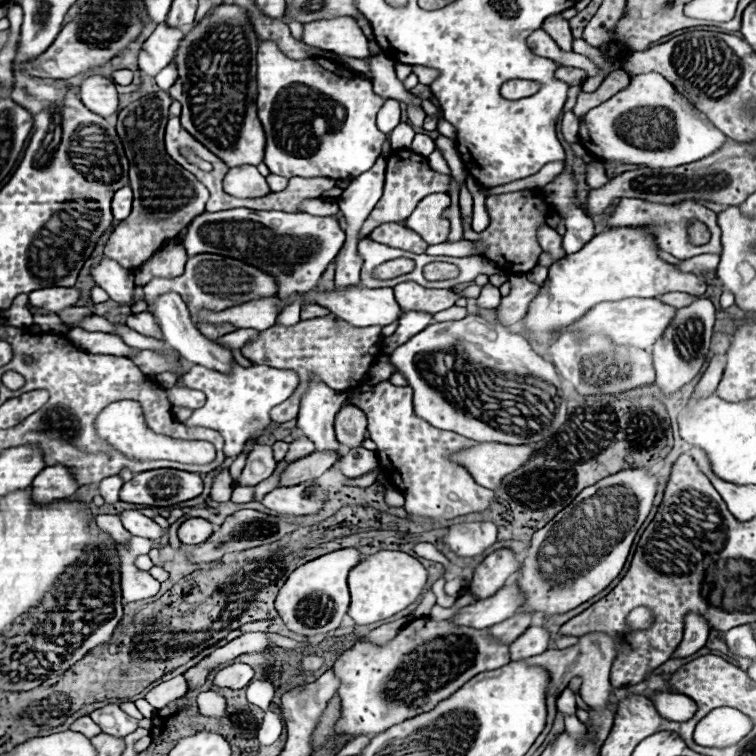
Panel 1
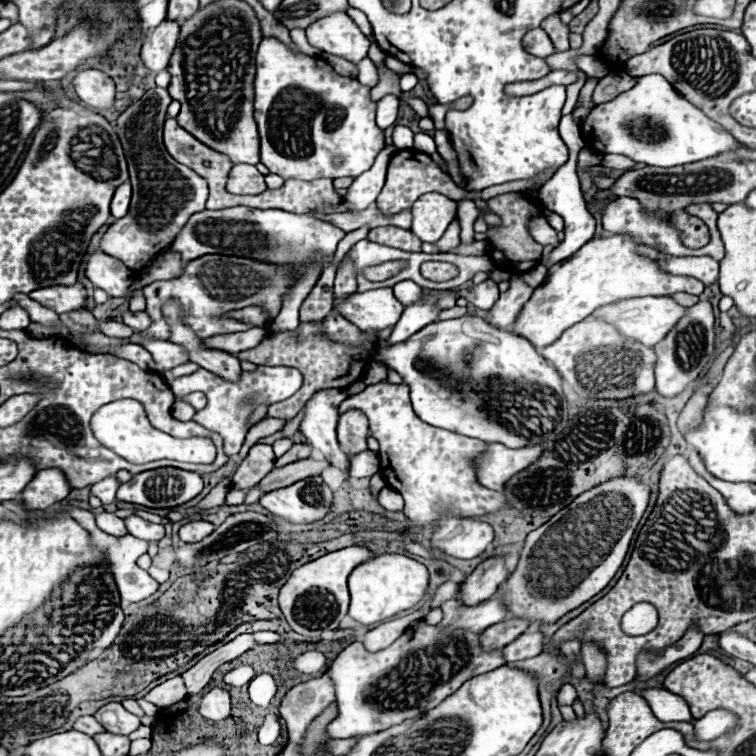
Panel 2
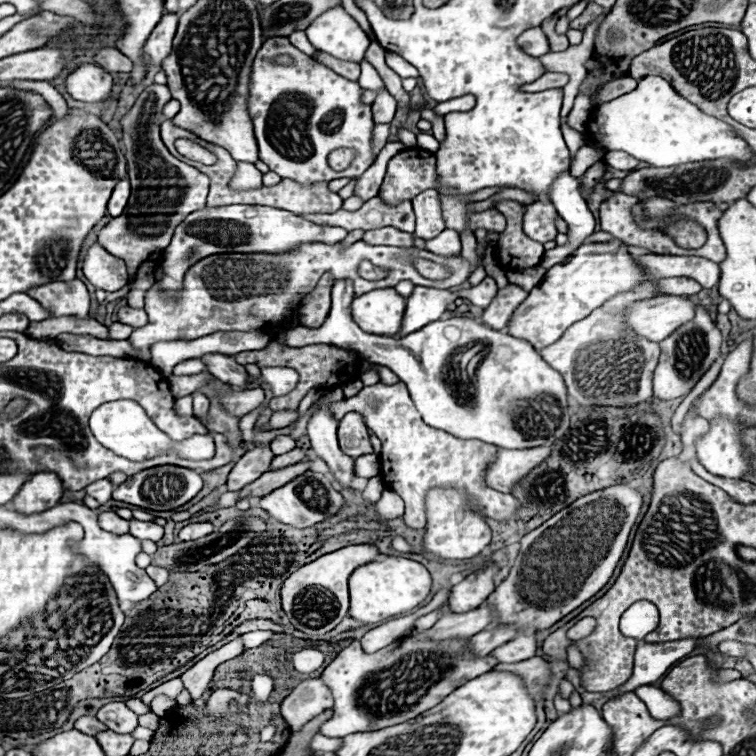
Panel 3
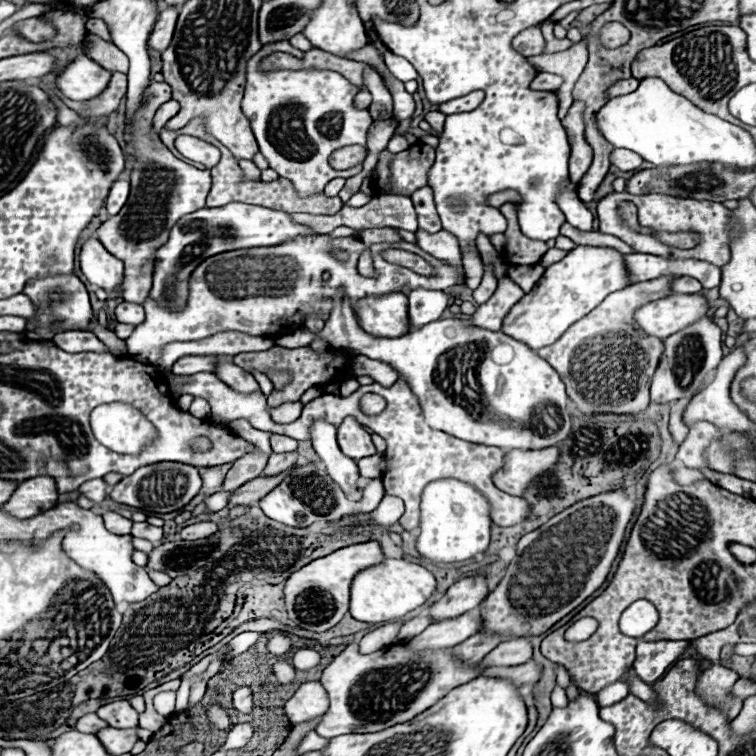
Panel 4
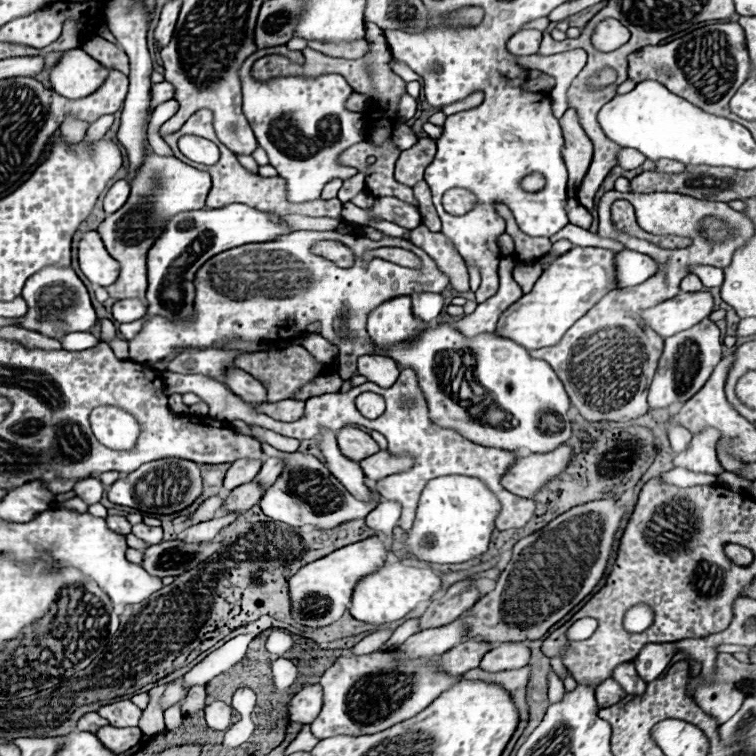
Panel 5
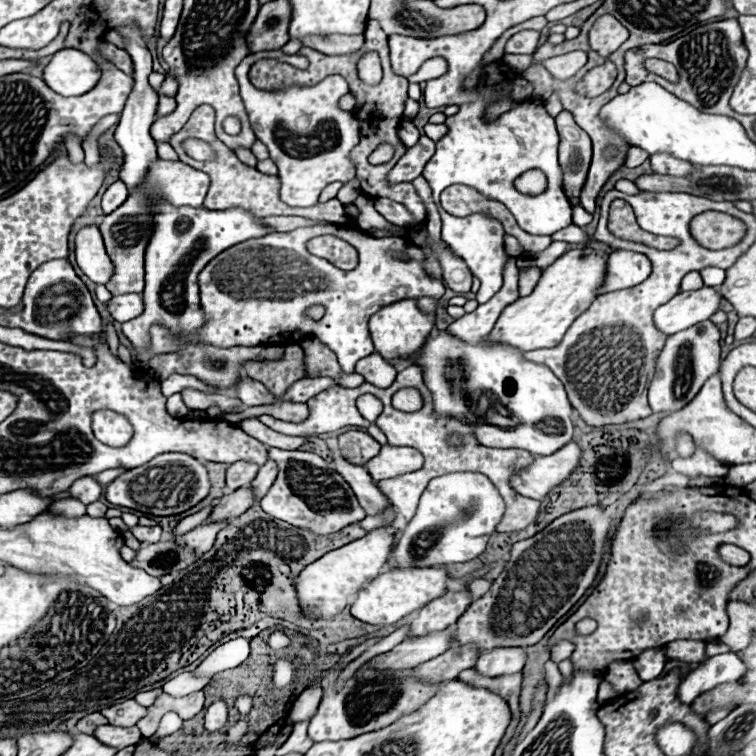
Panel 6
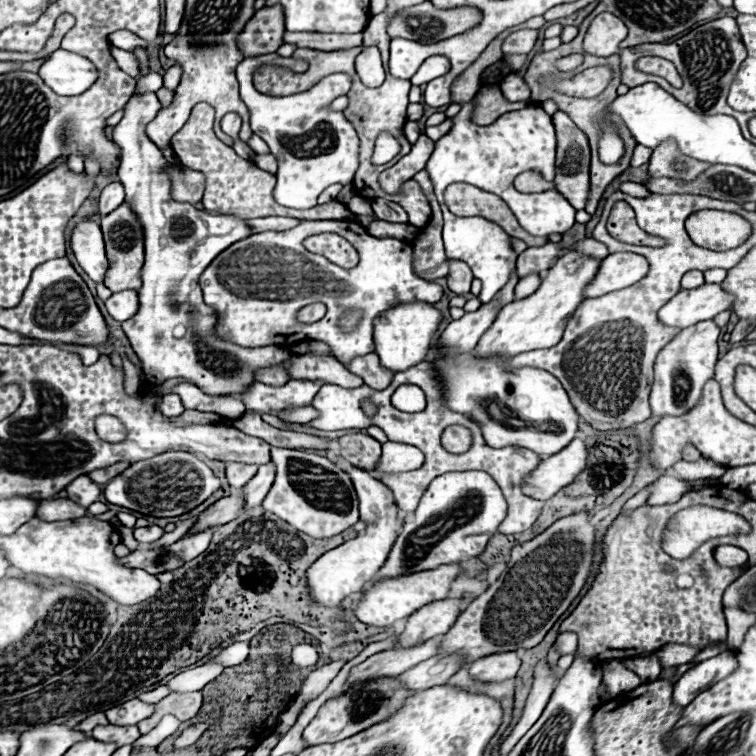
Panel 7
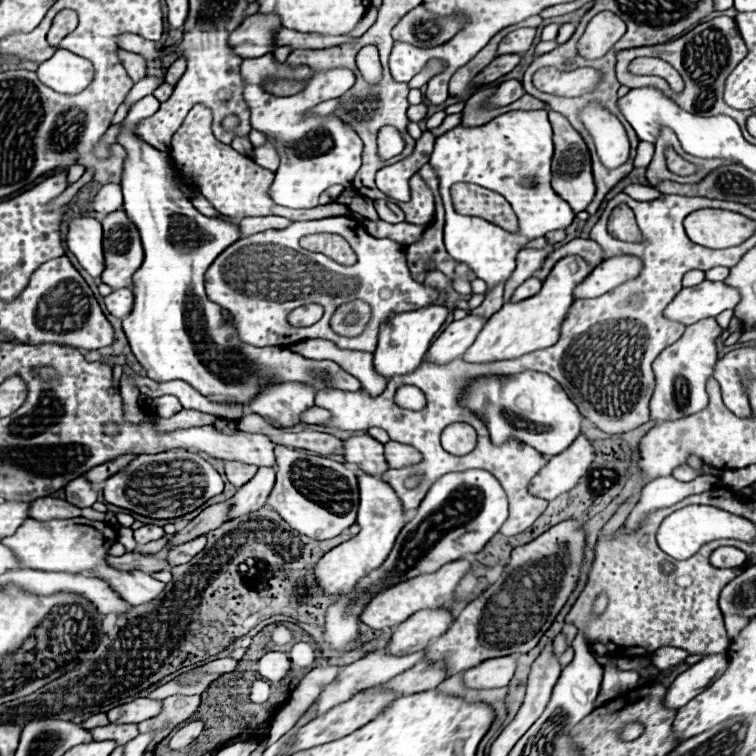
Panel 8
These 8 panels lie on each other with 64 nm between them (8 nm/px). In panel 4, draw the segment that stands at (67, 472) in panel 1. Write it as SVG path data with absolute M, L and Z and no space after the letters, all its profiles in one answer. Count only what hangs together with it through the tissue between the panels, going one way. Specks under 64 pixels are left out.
M36 476L22 482L10 496L10 500L2 506L2 510L24 520L54 508L56 500L58 500L56 480L50 476Z

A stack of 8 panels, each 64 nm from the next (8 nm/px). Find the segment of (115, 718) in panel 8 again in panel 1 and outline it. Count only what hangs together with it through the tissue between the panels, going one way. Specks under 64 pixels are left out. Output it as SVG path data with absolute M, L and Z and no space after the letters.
M108 704L104 708L98 708L98 710L94 710L90 714L90 718L102 728L104 734L118 736L118 738L124 738L126 734L130 734L130 732L134 732L138 728L136 726L138 720L124 714L118 704Z

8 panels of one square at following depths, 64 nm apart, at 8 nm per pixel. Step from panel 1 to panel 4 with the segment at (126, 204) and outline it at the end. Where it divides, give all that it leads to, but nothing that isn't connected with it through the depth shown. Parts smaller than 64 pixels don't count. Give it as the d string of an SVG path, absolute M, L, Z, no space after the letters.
M116 180L108 198L106 198L106 210L108 214L118 214L120 208L126 204L130 192L130 182L128 180Z

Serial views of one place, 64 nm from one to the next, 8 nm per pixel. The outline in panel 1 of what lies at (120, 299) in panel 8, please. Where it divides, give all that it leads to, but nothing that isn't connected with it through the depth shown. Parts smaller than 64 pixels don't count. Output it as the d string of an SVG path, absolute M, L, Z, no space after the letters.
M140 312L140 314L130 314L126 318L126 326L130 326L132 330L140 332L142 336L148 336L148 338L156 338L156 340L162 340L162 332L154 320L154 316L150 312Z

